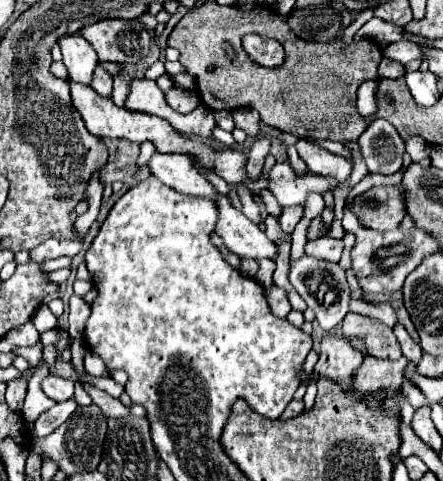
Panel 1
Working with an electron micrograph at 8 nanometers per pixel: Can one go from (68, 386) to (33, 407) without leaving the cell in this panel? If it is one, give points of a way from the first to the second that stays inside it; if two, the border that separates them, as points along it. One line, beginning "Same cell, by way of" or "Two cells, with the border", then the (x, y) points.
Two cells, with the border (50, 373), (48, 376), (45, 376), (43, 378), (41, 382), (41, 390), (50, 399), (54, 399), (54, 401), (57, 402)

